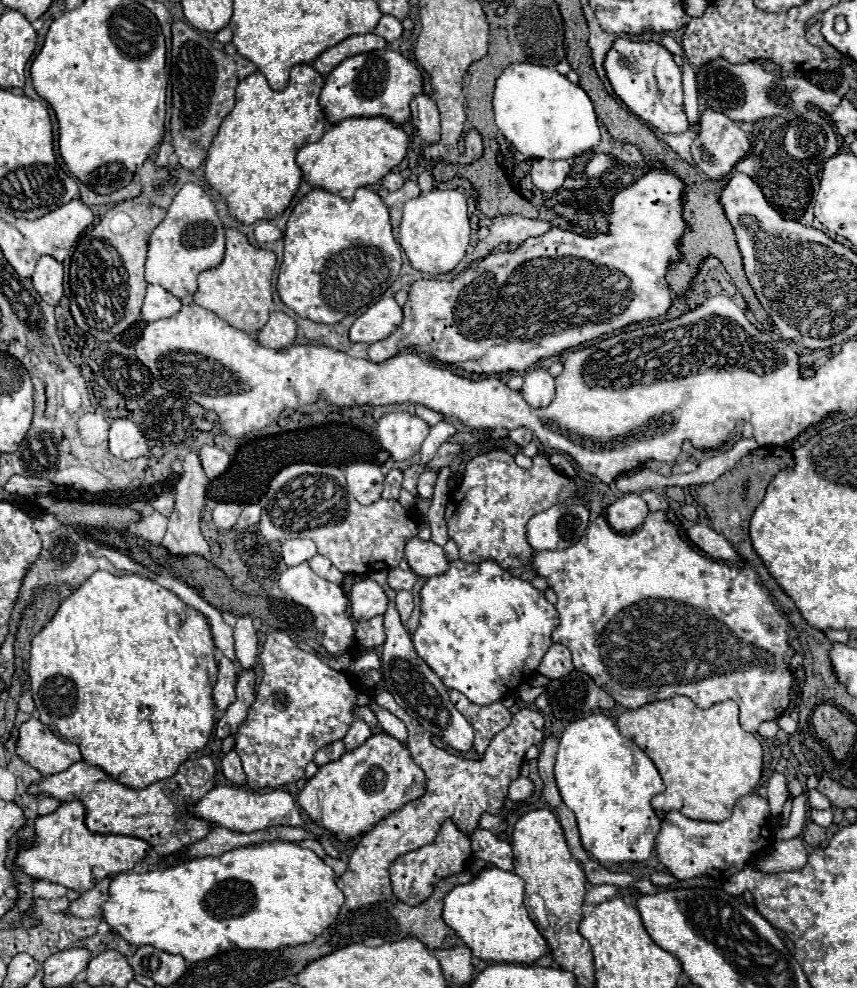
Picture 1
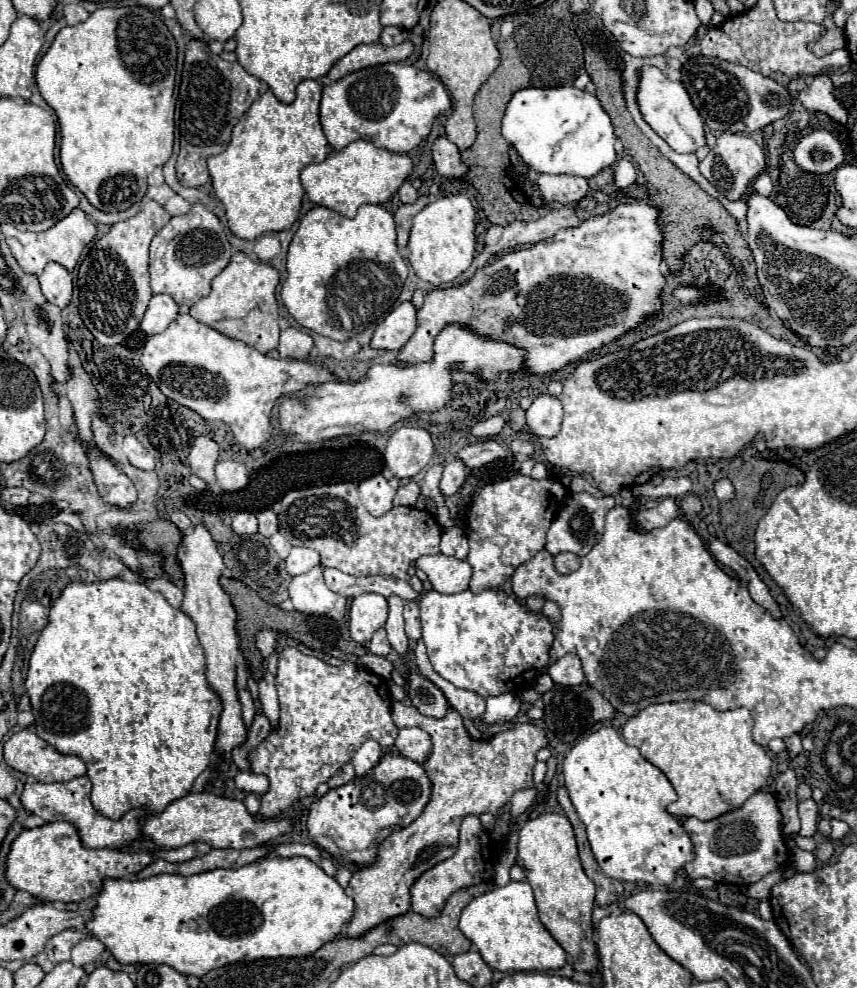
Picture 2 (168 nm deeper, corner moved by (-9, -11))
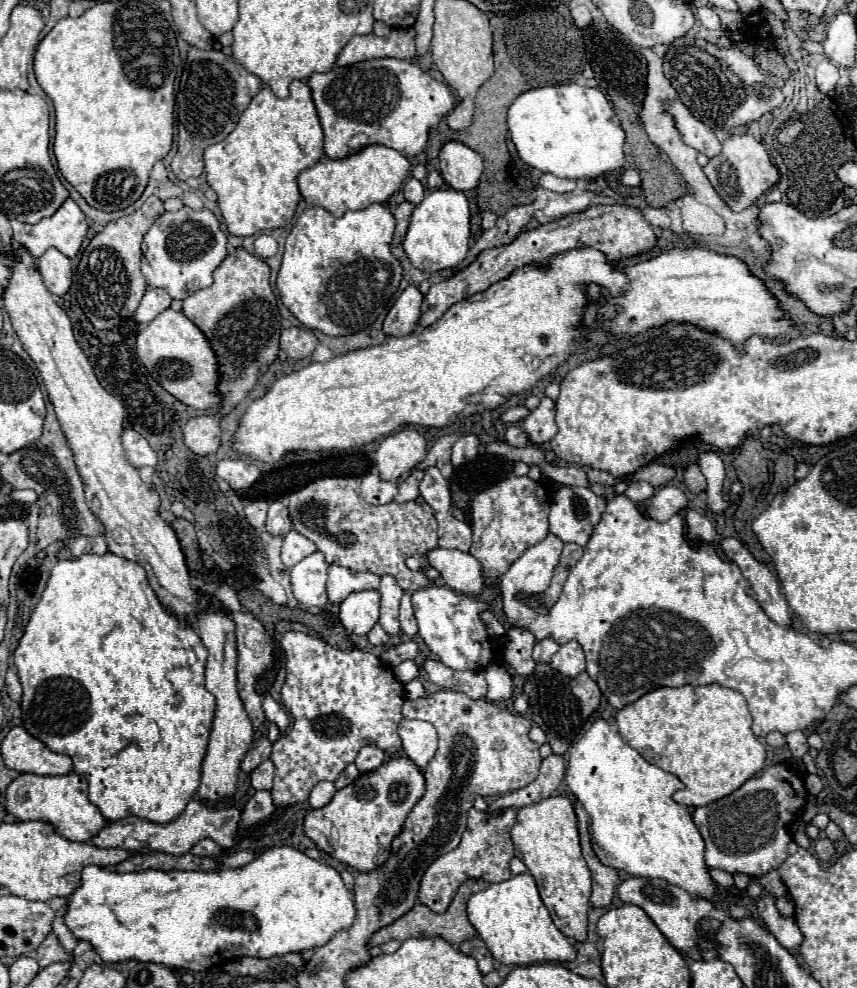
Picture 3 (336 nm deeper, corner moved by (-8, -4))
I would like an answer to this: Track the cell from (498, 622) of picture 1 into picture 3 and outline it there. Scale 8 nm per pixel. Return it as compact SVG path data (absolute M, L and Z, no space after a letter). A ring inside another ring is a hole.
M430 586L416 590L412 594L412 604L418 620L418 634L422 636L430 654L436 656L444 666L452 670L484 670L488 662L496 660L488 652L494 652L500 646L494 644L494 640L488 636L486 622L480 618L482 612L492 612L488 602L476 596L458 594L448 586ZM486 656L490 658L486 660Z

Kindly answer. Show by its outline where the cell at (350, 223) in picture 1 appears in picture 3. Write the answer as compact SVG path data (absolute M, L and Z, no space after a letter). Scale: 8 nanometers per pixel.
M384 204L346 212L336 218L326 208L310 206L298 216L286 238L276 288L284 306L312 330L328 336L356 334L376 322L394 304L402 266L390 252L394 216Z

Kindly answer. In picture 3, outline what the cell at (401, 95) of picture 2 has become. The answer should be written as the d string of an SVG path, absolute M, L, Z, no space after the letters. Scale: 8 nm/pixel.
M400 58L366 60L346 68L336 66L324 74L312 74L308 84L312 88L312 98L324 130L324 154L334 160L338 160L338 156L346 156L346 152L354 152L354 148L360 148L362 144L384 144L398 150L406 158L414 158L426 148L430 128L436 126L456 102L452 90L444 82L432 78L418 64Z

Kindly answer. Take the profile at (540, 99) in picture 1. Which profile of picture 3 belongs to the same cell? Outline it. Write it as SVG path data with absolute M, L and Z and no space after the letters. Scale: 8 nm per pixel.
M562 84L526 90L508 108L508 130L528 166L560 178L598 178L624 164L624 130L598 88Z

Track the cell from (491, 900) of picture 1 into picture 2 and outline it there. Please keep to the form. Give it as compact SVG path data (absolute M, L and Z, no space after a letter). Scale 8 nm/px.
M511 881L505 887L495 887L493 891L475 897L463 909L459 929L463 931L463 935L469 941L473 941L477 945L485 963L491 969L497 969L497 971L549 971L549 969L563 967L565 961L567 961L567 953L563 951L563 947L551 937L551 933L539 921L537 905L535 905L535 899L533 899L533 889L527 881L519 881L519 883Z

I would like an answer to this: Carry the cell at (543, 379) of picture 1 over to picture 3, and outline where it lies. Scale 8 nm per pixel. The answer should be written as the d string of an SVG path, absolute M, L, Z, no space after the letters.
M544 396L540 404L534 410L530 410L530 414L524 418L524 430L528 432L530 442L542 444L556 434L558 426L554 422L554 412L554 400L548 396Z

